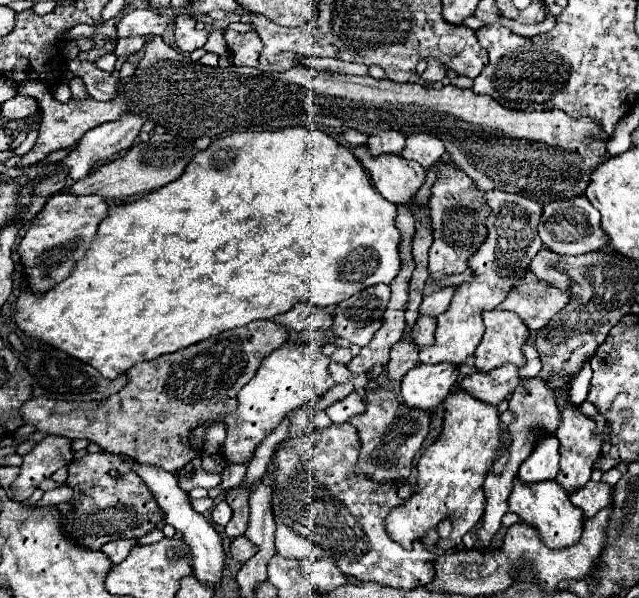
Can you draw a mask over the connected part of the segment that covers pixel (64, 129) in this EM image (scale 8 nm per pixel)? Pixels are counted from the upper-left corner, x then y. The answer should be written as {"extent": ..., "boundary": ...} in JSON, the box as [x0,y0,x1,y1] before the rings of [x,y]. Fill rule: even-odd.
{"extent":[18,36,610,202],"boundary":[[[152,36],[136,72],[120,86],[118,96],[108,102],[86,98],[82,102],[62,104],[54,100],[42,80],[28,80],[18,86],[18,94],[35,97],[40,104],[42,122],[34,148],[22,156],[18,166],[40,162],[46,154],[72,148],[84,132],[104,122],[118,120],[122,114],[150,118],[164,126],[168,134],[186,138],[216,138],[224,132],[238,130],[278,130],[288,126],[332,126],[354,128],[364,134],[380,130],[400,130],[402,134],[428,132],[440,136],[450,160],[464,170],[480,190],[502,190],[520,194],[536,202],[572,200],[582,196],[590,184],[590,174],[598,164],[610,158],[608,138],[602,136],[602,124],[592,118],[570,118],[560,110],[518,112],[498,104],[488,94],[460,90],[452,84],[434,90],[414,82],[394,82],[388,78],[352,76],[330,70],[314,70],[296,64],[284,72],[260,72],[248,66],[212,68],[190,60],[186,54],[168,46],[162,36]]]}

